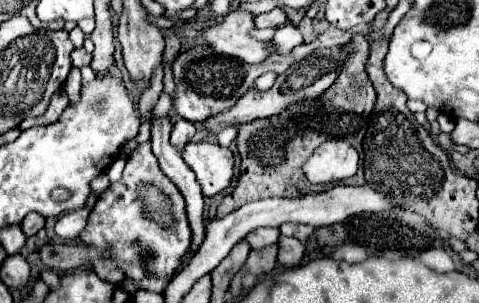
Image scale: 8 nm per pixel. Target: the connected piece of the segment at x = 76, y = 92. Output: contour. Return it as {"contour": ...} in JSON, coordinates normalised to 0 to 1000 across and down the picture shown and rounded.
{"contour":[[[150,224],[142,244],[142,264],[134,277],[134,297],[146,323],[146,343],[159,343],[167,330],[167,231]]]}

